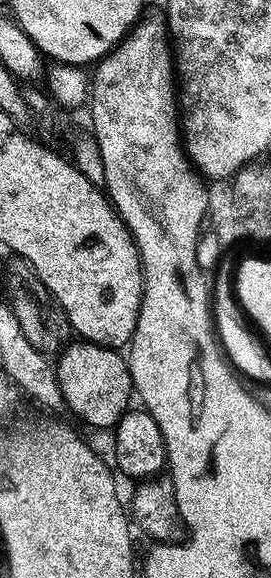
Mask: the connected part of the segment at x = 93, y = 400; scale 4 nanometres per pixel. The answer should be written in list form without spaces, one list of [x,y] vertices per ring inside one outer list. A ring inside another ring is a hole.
[[[74,340],[57,355],[56,371],[65,409],[83,423],[113,428],[131,409],[134,385],[130,364],[118,354],[117,349],[96,342]]]

